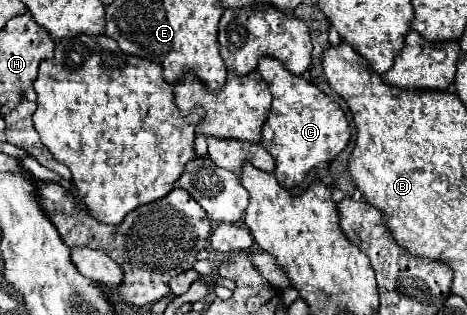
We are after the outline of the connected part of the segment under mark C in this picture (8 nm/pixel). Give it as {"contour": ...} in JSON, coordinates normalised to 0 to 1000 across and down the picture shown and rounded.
{"contour":[[[563,181],[550,219],[585,302],[585,340],[559,422],[559,460],[589,505],[593,575],[610,600],[632,600],[653,575],[666,537],[687,517],[709,517],[747,460],[752,410],[734,346],[666,257],[619,232],[585,181]]]}

